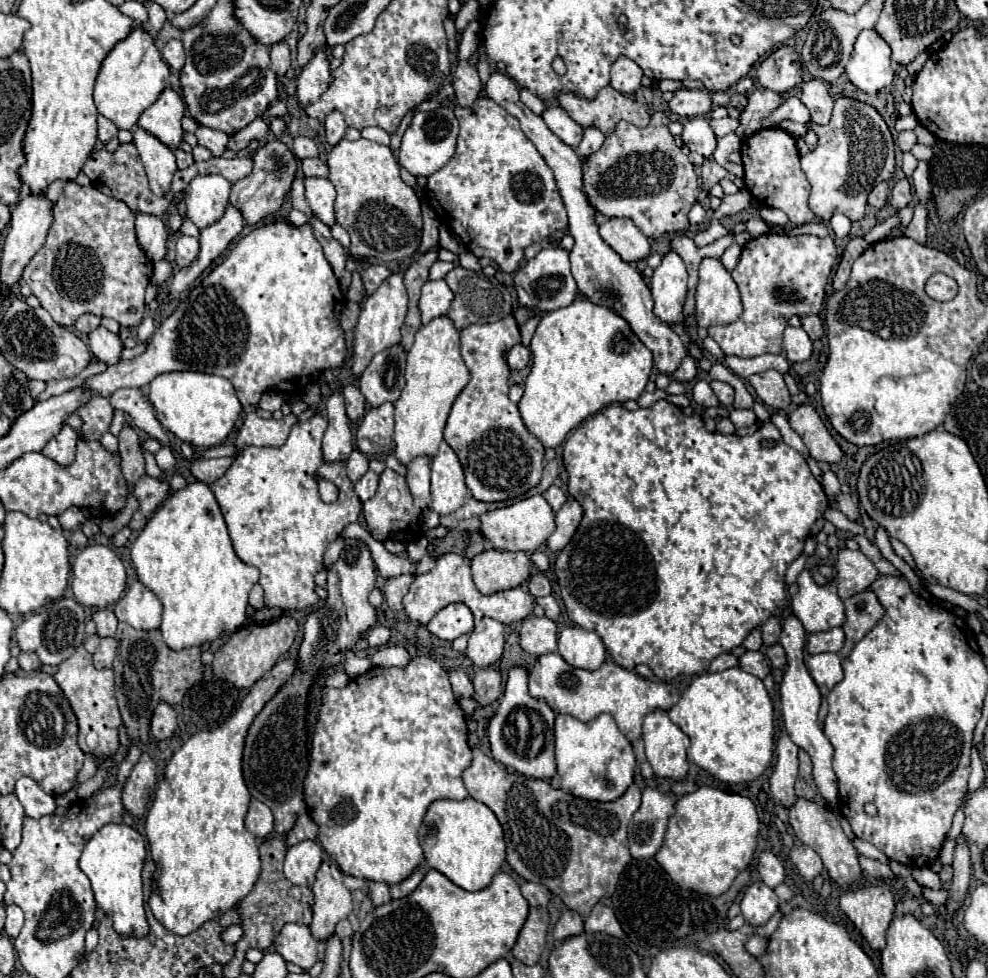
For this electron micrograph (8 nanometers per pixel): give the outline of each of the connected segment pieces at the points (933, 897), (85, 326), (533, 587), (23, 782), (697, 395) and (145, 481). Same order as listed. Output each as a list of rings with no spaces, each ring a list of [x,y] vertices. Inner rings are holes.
[[[923,889],[923,897],[931,903],[931,905],[945,905],[949,899],[949,891],[947,893],[935,893],[931,889]]]
[[[85,313],[81,315],[77,321],[75,321],[75,329],[81,331],[81,333],[89,333],[93,327],[99,327],[101,325],[101,319],[97,315],[91,315],[91,313]]]
[[[537,573],[529,581],[529,591],[533,597],[545,597],[545,595],[551,595],[551,585],[543,573]]]
[[[21,777],[15,785],[15,795],[19,797],[25,813],[33,819],[39,819],[43,815],[51,815],[55,813],[55,799],[51,795],[47,795],[37,781],[29,779],[29,777]]]
[[[697,381],[697,385],[693,387],[693,399],[701,407],[719,407],[719,401],[707,381]]]
[[[143,475],[143,477],[137,481],[137,485],[135,485],[135,497],[137,497],[139,503],[141,503],[141,509],[133,515],[129,527],[131,527],[133,531],[141,529],[141,527],[147,523],[147,519],[151,517],[151,513],[153,513],[153,511],[161,505],[161,501],[167,497],[167,493],[169,493],[169,485],[167,485],[165,481],[153,479],[153,477],[149,477],[149,475]]]

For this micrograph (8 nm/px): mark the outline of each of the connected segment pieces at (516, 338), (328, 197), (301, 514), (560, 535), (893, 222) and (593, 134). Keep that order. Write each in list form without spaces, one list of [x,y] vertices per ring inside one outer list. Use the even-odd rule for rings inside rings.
[[[507,315],[491,325],[465,327],[459,335],[461,355],[471,373],[471,381],[451,407],[445,425],[445,441],[463,465],[465,483],[473,499],[491,503],[521,497],[541,481],[545,449],[541,441],[527,431],[517,405],[509,399],[509,367],[503,359],[503,351],[521,341],[519,327],[513,315]]]
[[[305,179],[305,189],[307,189],[307,201],[313,213],[327,225],[335,225],[335,213],[333,213],[333,203],[335,203],[335,187],[329,179]]]
[[[313,415],[313,417],[311,417],[309,421],[305,421],[305,423],[295,423],[293,429],[291,429],[291,433],[289,433],[289,439],[287,439],[285,445],[281,445],[281,447],[253,447],[253,445],[251,445],[251,447],[245,447],[243,451],[239,451],[239,453],[235,455],[235,459],[233,459],[231,467],[227,469],[227,473],[211,485],[211,489],[213,489],[213,493],[215,493],[215,499],[217,499],[217,503],[219,503],[221,511],[223,511],[223,517],[225,517],[225,521],[227,521],[229,535],[231,535],[233,549],[235,549],[237,557],[239,557],[243,563],[257,567],[259,573],[261,573],[259,585],[263,587],[265,605],[267,605],[267,607],[279,607],[279,609],[283,609],[283,611],[291,611],[291,609],[307,609],[307,607],[315,605],[315,603],[317,603],[317,593],[315,593],[313,577],[315,577],[315,573],[323,567],[323,553],[325,553],[327,545],[333,543],[333,541],[343,533],[343,529],[345,529],[349,523],[355,523],[355,521],[359,519],[359,513],[361,513],[361,501],[357,499],[357,495],[355,495],[355,491],[353,491],[353,483],[349,481],[349,477],[347,477],[347,473],[345,473],[345,465],[341,465],[341,463],[325,463],[325,461],[321,459],[321,455],[323,455],[323,453],[321,453],[321,439],[323,439],[325,429],[327,429],[327,419],[321,417],[321,415]],[[315,473],[317,473],[319,477],[323,477],[323,479],[335,483],[335,487],[339,489],[339,499],[337,499],[335,503],[329,503],[329,505],[327,505],[327,503],[321,501],[319,491],[317,491]]]
[[[569,497],[567,503],[565,503],[565,505],[557,511],[557,515],[555,515],[557,529],[555,529],[555,533],[547,539],[547,547],[549,547],[551,551],[555,551],[555,553],[561,551],[561,549],[571,541],[571,537],[573,537],[575,529],[579,527],[581,519],[583,519],[583,509],[581,509],[581,505],[579,505],[573,497]]]
[[[895,215],[895,217],[889,217],[889,219],[883,221],[883,223],[879,223],[879,227],[873,227],[873,229],[865,235],[867,243],[875,243],[875,241],[879,241],[879,239],[889,237],[889,231],[891,231],[893,227],[899,227],[899,217],[897,217],[897,215]]]
[[[589,127],[583,133],[583,141],[575,147],[575,153],[579,155],[581,161],[585,161],[589,155],[593,155],[595,151],[599,151],[599,147],[603,145],[603,141],[605,141],[605,137],[601,135],[601,131],[597,131],[595,127]]]

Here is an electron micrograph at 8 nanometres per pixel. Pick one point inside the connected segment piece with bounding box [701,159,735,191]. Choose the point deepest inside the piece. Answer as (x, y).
(711, 173)

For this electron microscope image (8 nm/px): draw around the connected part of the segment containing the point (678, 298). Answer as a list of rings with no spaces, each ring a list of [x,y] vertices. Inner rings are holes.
[[[669,251],[663,257],[661,265],[655,269],[655,273],[651,277],[651,291],[653,291],[653,301],[655,301],[655,307],[653,307],[655,317],[659,321],[663,321],[665,325],[683,323],[683,303],[687,299],[687,271],[677,253]]]

